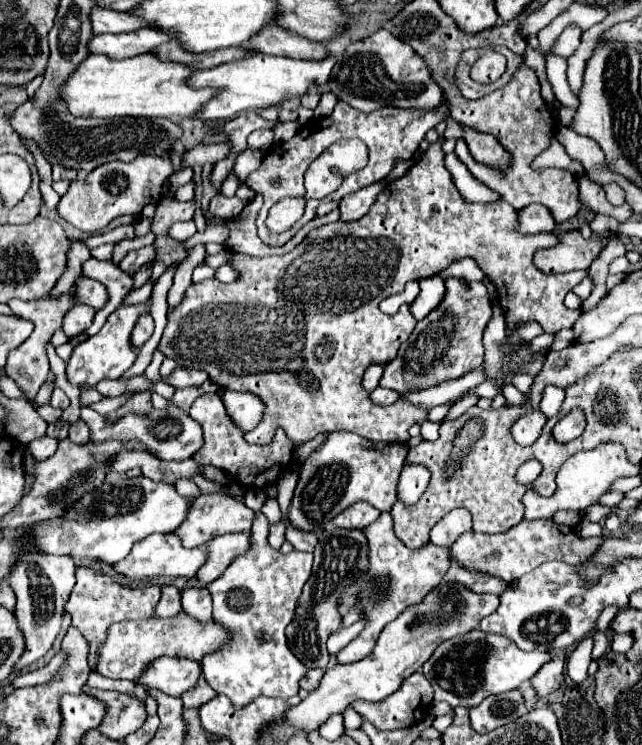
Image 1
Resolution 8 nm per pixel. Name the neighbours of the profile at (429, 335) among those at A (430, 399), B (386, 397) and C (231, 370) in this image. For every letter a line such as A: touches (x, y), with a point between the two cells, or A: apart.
A: touches (441, 382)
B: touches (390, 389)
C: touches (402, 343)

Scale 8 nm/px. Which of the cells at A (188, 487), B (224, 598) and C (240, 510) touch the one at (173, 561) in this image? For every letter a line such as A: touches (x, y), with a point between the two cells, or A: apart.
A: apart
B: apart
C: touches (187, 546)

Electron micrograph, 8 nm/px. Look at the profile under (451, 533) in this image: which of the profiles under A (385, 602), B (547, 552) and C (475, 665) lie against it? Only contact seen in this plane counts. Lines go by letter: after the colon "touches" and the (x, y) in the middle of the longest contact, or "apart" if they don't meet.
A: touches (438, 545)
B: touches (459, 536)
C: apart

